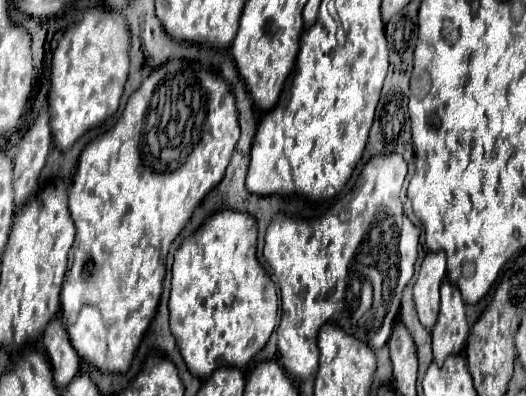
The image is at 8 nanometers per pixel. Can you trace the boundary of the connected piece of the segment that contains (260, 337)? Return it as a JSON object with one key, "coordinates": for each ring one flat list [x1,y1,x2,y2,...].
{"coordinates":[[220,210,214,212,206,218,206,222,192,234,188,236,180,248,174,254,174,264,172,264,172,290,170,290,170,330,176,336,178,348,182,352,184,362,188,364,190,372,204,378,210,378,210,374,220,368,222,364,230,364,234,368,246,368,246,364,264,348,264,344,268,342,274,326,276,326,276,310,278,310,278,294,276,294,276,286,270,280,270,276,264,272,264,268,260,266,258,258,256,258,256,218,246,214,246,212,236,212,236,210]]}

